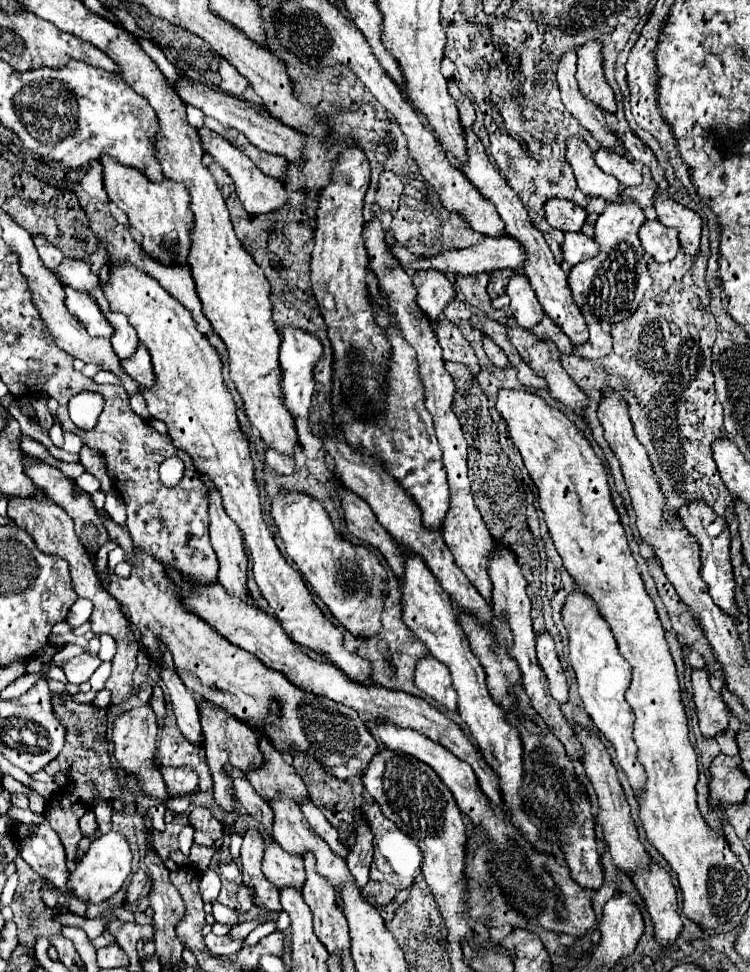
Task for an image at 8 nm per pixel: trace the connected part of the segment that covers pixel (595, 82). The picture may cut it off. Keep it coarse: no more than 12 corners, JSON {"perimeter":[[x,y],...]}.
{"perimeter":[[600,41],[578,49],[576,81],[598,107],[616,111]]}

